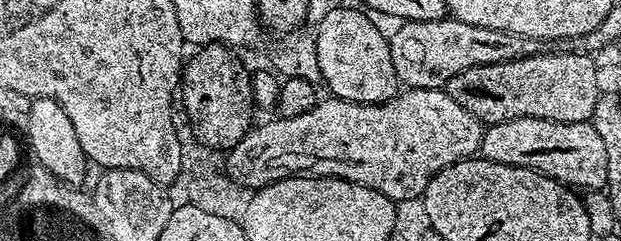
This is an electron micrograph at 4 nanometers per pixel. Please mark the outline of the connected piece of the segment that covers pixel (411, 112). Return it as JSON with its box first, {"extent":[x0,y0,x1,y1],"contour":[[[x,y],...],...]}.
{"extent":[227,88,485,202],"contour":[[[405,88],[397,92],[395,97],[379,101],[377,105],[363,105],[334,96],[329,96],[327,100],[317,100],[316,106],[302,115],[277,116],[276,121],[257,124],[249,129],[233,149],[227,150],[228,176],[248,191],[265,189],[270,183],[286,179],[289,175],[337,177],[340,181],[370,187],[391,201],[400,202],[423,198],[429,179],[438,175],[438,171],[450,167],[455,161],[479,154],[485,126],[474,115],[470,115],[466,107],[458,107],[458,103],[454,103],[444,89]]]}

